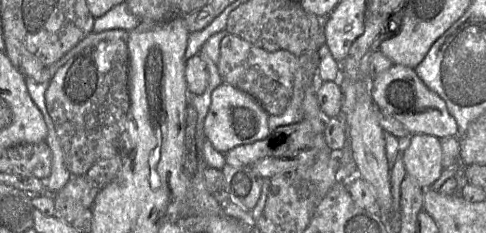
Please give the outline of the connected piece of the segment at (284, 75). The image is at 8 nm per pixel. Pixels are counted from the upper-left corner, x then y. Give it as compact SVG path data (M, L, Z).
M227 33L220 42L217 67L222 82L251 95L269 115L281 115L292 96L297 58L293 53L286 50L265 51L236 35Z

